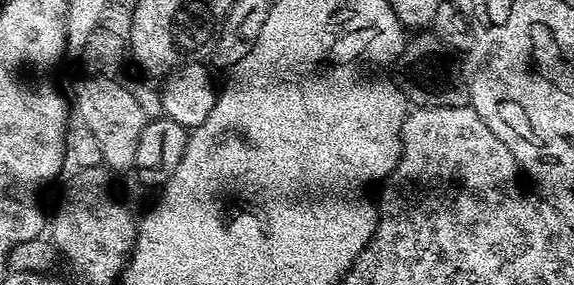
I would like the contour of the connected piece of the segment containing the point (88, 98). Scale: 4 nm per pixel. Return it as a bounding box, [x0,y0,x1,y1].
[72,74,148,174]

